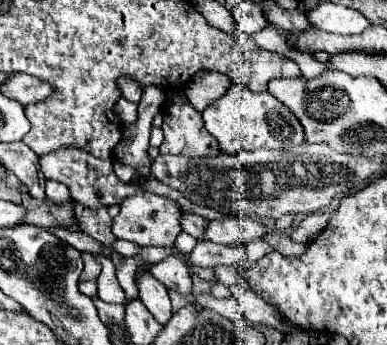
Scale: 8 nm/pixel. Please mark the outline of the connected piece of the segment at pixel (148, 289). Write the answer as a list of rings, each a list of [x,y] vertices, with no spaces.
[[[136,273],[134,281],[138,285],[138,297],[146,305],[146,309],[152,313],[152,317],[160,323],[166,325],[168,319],[172,317],[170,309],[170,299],[166,287],[154,279],[150,273]]]

